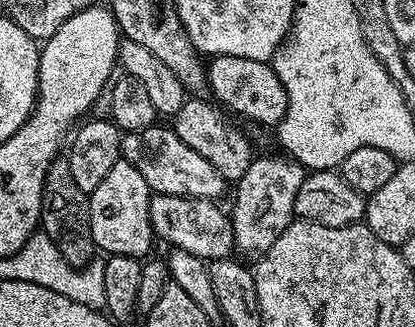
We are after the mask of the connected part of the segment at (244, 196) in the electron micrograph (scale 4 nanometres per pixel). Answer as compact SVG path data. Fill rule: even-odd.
M285 154L278 156L255 155L253 162L244 170L244 178L236 181L238 188L234 192L234 212L230 216L232 230L234 231L234 246L240 253L257 258L288 230L296 217L296 194L307 178L307 169L302 167L299 160L292 160Z

